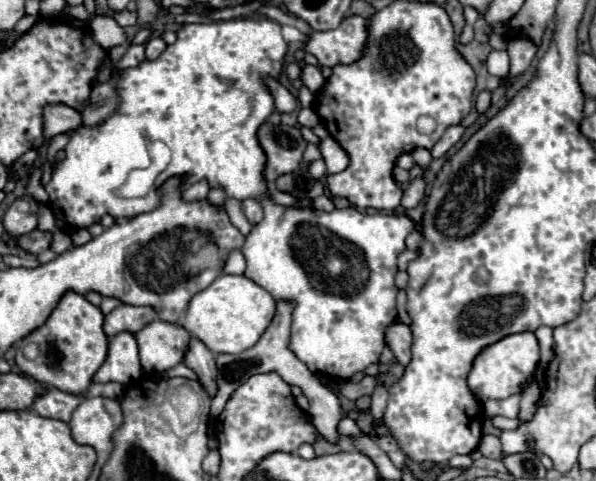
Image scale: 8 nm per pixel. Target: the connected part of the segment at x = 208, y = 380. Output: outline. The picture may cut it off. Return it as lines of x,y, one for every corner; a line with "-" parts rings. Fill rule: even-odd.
192,338
190,352
186,352
184,364
198,374
200,384
204,386
204,390
208,392
208,396
214,398
216,392
218,392
218,386
216,386
216,376
218,376
216,354
210,352
198,338

